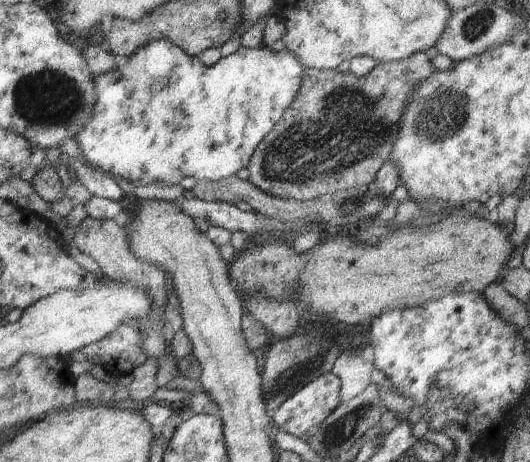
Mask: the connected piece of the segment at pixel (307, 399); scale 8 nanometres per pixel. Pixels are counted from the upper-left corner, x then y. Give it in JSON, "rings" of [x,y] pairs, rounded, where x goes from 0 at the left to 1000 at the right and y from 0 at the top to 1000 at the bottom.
{"rings":[[[625,803],[611,807],[585,829],[579,829],[566,846],[560,846],[519,885],[519,894],[511,907],[517,909],[521,924],[528,926],[542,939],[551,939],[555,946],[568,948],[577,942],[589,924],[600,924],[613,909],[613,903],[625,894],[634,879],[640,877],[640,846],[643,825]]]}

